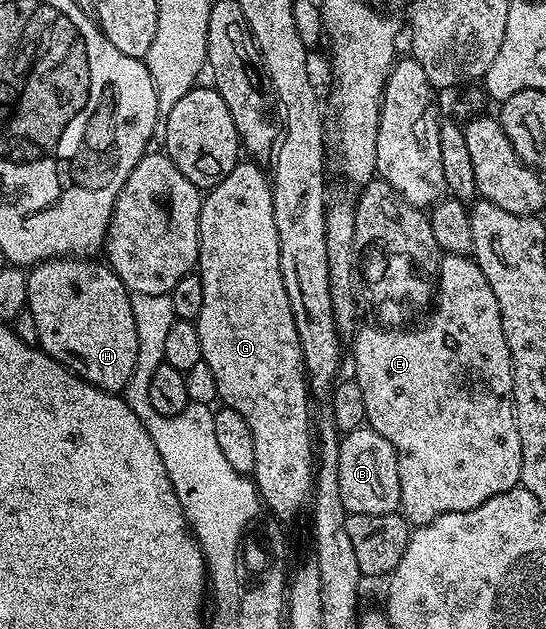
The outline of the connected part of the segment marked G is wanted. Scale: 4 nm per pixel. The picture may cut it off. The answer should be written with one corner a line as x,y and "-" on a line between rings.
253,160
238,161
237,166
230,172
218,186
212,187
204,195
201,203
201,215
199,216
199,273
203,280
203,312
199,312
196,320
196,328
199,332
199,348
201,349
201,361
211,368
215,376
215,388
217,397
224,405
235,408
243,420
247,420
251,432
255,436
255,468
252,479
256,485
260,501
269,505
272,517
289,520
301,509
306,509
311,498
313,478
315,475
315,438
311,433
311,418
309,422
309,406
311,407
311,395
305,376
305,361
299,344
299,332
295,328
295,316
291,316
291,300
287,300
287,288
283,288
283,272
279,268
279,232
275,232
275,212
273,211
273,188
270,179
257,166

